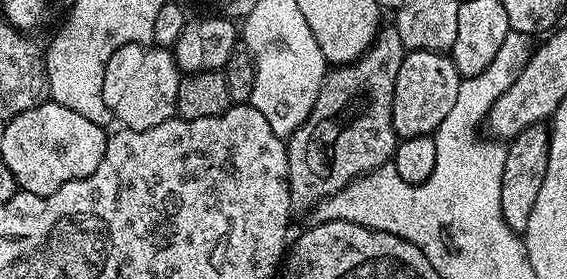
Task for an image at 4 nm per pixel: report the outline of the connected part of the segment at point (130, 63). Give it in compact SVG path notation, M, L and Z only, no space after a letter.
M126 44L111 55L105 66L103 97L112 117L124 128L140 132L176 115L177 86L181 73L168 49L146 44Z

